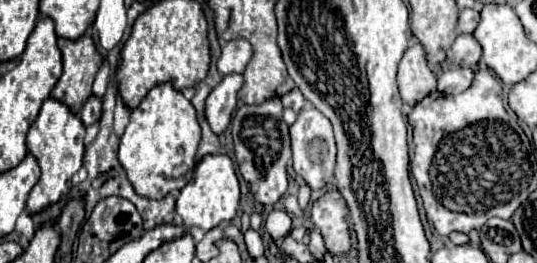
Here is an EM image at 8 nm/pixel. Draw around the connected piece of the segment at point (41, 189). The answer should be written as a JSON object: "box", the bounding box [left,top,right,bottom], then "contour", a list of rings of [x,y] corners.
{"box":[26,97,86,215],"contour":[[[48,97],[44,101],[36,121],[32,123],[32,127],[28,131],[28,139],[26,139],[28,151],[34,153],[34,157],[38,159],[38,165],[42,169],[40,179],[28,197],[30,215],[42,211],[50,203],[56,203],[62,195],[66,195],[70,191],[70,179],[74,173],[78,173],[78,169],[82,167],[82,161],[84,161],[84,133],[86,133],[86,127],[82,123],[82,119],[78,119],[78,115],[70,111],[70,107],[66,107],[62,101],[58,101],[54,97]]]}

